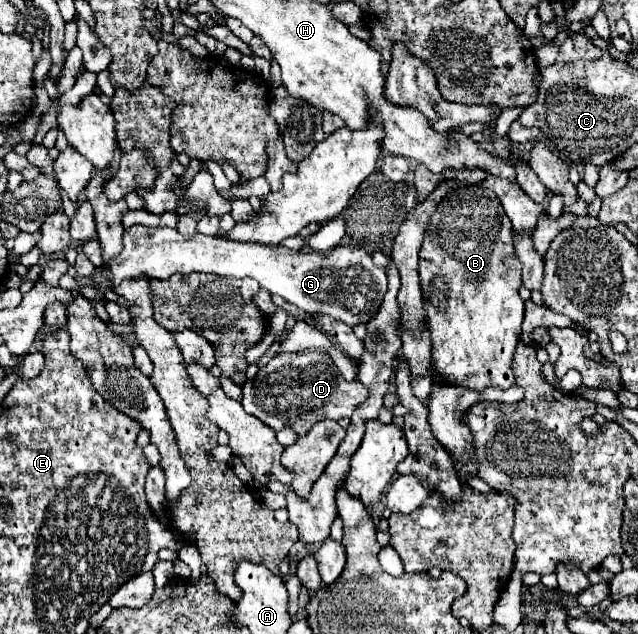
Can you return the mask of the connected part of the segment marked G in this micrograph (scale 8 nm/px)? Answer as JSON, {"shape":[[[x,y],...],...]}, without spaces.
{"shape":[[[134,225],[124,233],[124,249],[120,255],[116,255],[110,261],[110,269],[114,271],[114,281],[108,279],[108,269],[100,267],[94,271],[94,275],[90,277],[76,277],[76,283],[80,287],[86,285],[94,285],[94,281],[100,283],[98,291],[104,293],[106,287],[114,287],[118,285],[122,279],[126,277],[138,277],[138,275],[148,275],[150,279],[168,279],[174,273],[182,273],[182,275],[190,275],[194,271],[202,271],[202,273],[214,273],[214,275],[222,275],[222,277],[252,277],[260,283],[262,289],[266,289],[272,295],[280,295],[284,297],[288,303],[294,303],[296,307],[300,307],[302,311],[310,311],[310,313],[322,313],[322,315],[330,315],[338,321],[344,321],[346,325],[358,325],[358,323],[368,323],[376,317],[380,303],[384,299],[386,287],[388,287],[388,279],[386,273],[382,269],[378,269],[370,257],[370,253],[366,253],[360,247],[334,247],[326,253],[316,253],[316,251],[292,251],[286,249],[282,245],[258,245],[258,243],[238,243],[238,241],[230,241],[230,239],[220,239],[220,237],[208,237],[202,233],[194,233],[194,235],[182,235],[176,229],[168,229],[168,227],[142,227],[142,225]]]}

